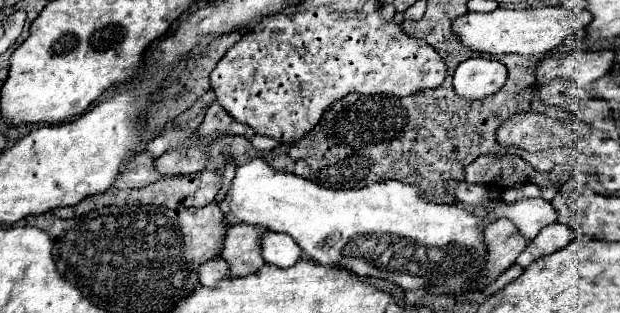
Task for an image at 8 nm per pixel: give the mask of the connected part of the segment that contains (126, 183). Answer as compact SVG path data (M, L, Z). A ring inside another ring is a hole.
M144 152L124 164L122 172L114 180L114 188L142 188L142 186L148 186L160 178L166 178L166 176L156 172L154 158Z

